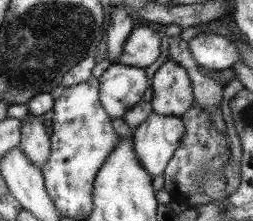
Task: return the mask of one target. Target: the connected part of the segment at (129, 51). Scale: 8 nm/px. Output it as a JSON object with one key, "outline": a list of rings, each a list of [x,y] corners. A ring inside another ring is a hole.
{"outline":[[[137,22],[119,53],[119,64],[139,68],[153,64],[160,54],[160,41],[158,32],[147,28],[145,23]]]}

